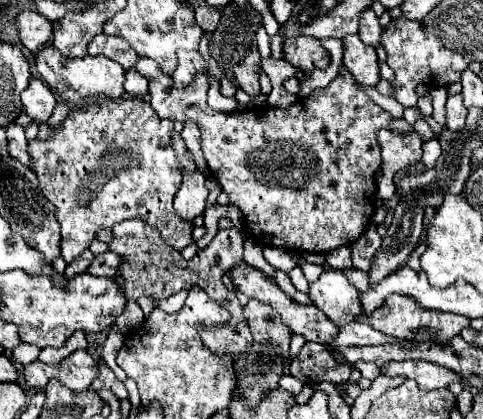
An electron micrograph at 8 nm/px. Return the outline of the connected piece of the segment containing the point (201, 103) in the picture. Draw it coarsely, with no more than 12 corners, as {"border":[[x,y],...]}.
{"border":[[153,60],[195,122],[249,238],[327,254],[373,220],[377,130],[415,128],[341,66],[289,108],[207,106]]}

